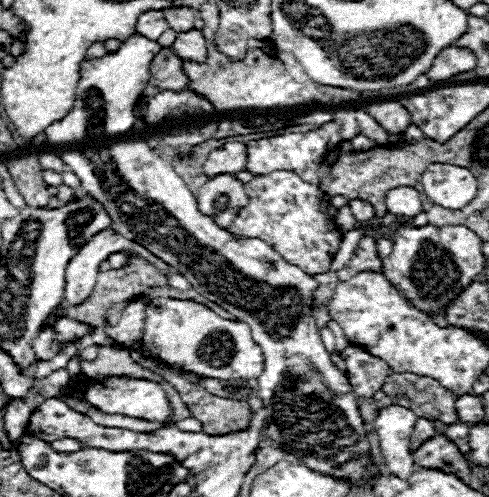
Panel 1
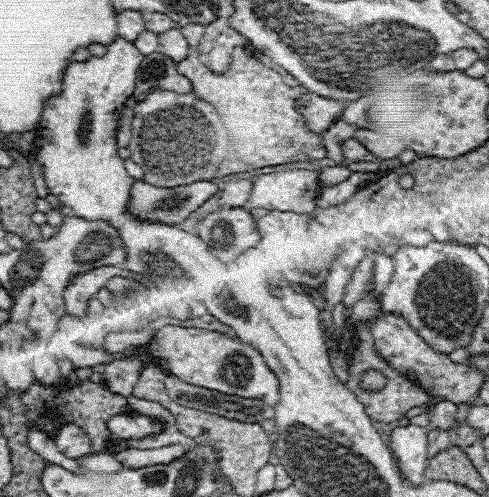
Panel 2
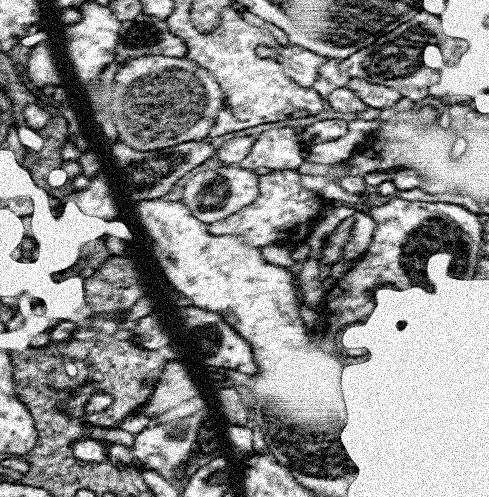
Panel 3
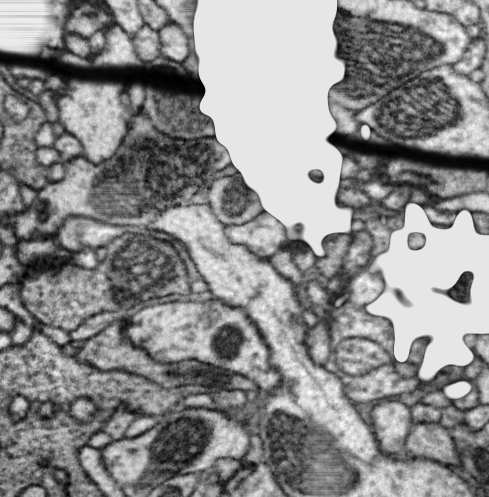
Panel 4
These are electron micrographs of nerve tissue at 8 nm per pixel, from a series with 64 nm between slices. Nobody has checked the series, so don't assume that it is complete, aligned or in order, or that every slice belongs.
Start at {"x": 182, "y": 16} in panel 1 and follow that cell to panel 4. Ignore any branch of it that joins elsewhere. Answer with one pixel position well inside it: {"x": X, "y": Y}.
{"x": 151, "y": 12}

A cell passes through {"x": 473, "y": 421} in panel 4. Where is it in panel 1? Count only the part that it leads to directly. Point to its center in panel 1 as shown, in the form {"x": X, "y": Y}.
{"x": 488, "y": 441}

